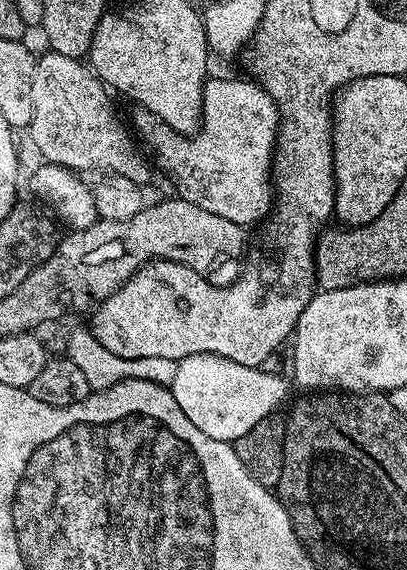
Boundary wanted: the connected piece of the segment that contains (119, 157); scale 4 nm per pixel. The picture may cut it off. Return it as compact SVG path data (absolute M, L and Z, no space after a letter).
M52 50L45 53L36 60L32 90L33 121L28 127L31 139L42 155L40 158L44 162L59 164L76 173L103 171L105 175L125 177L139 186L147 184L151 169L143 157L144 152L141 149L139 151L138 142L133 135L129 135L117 117L110 99L112 96L103 80L80 59L62 56Z

